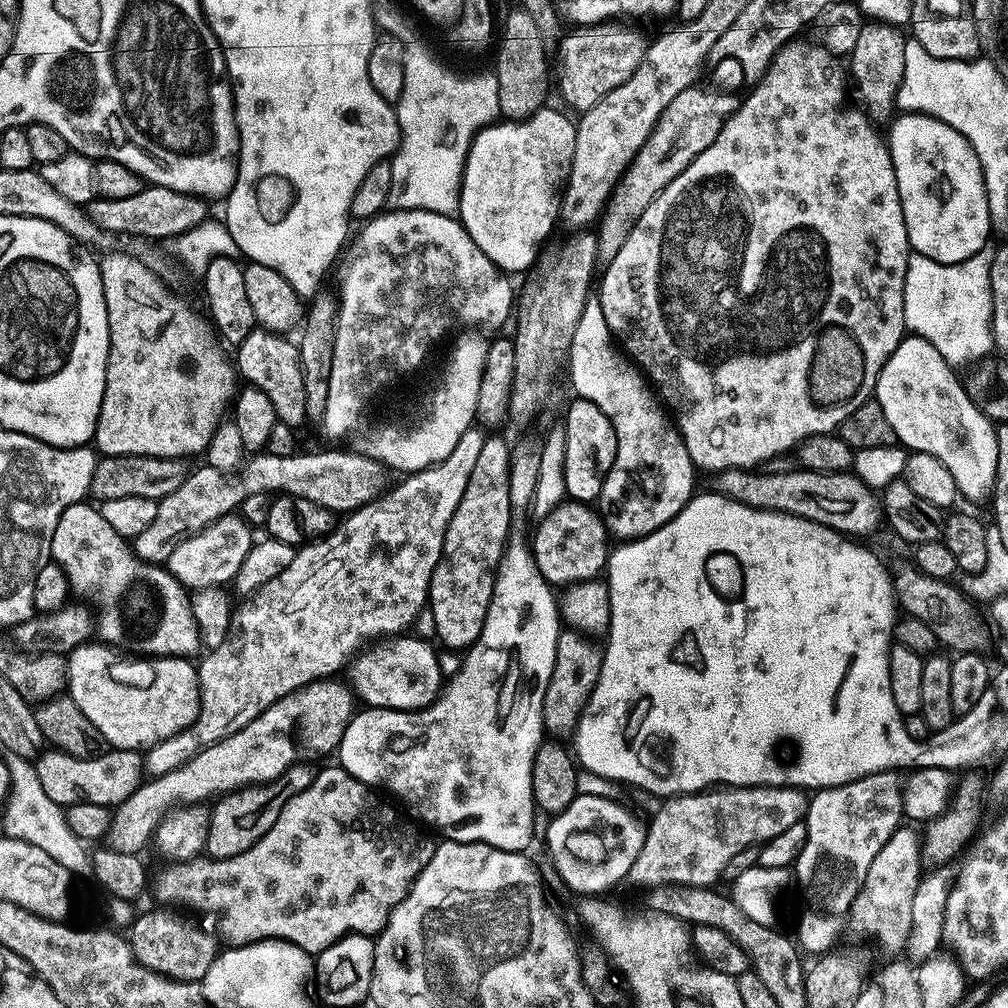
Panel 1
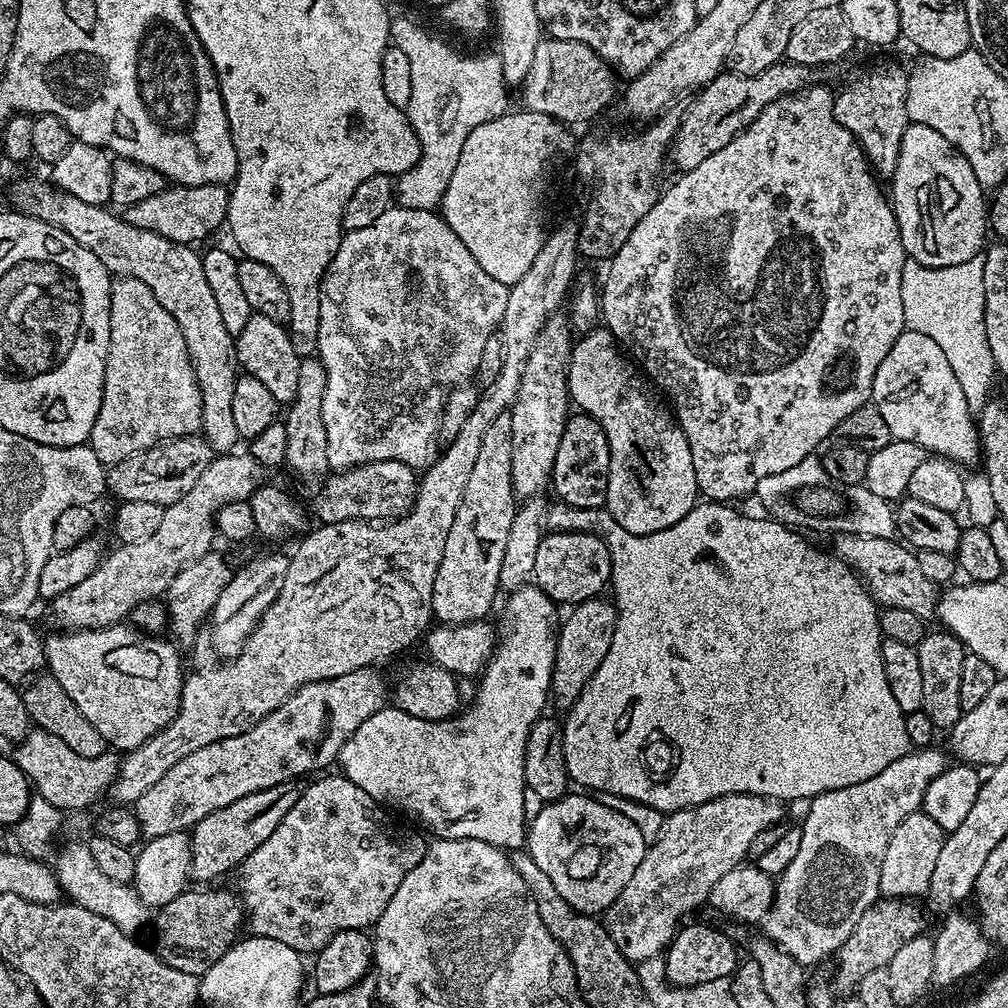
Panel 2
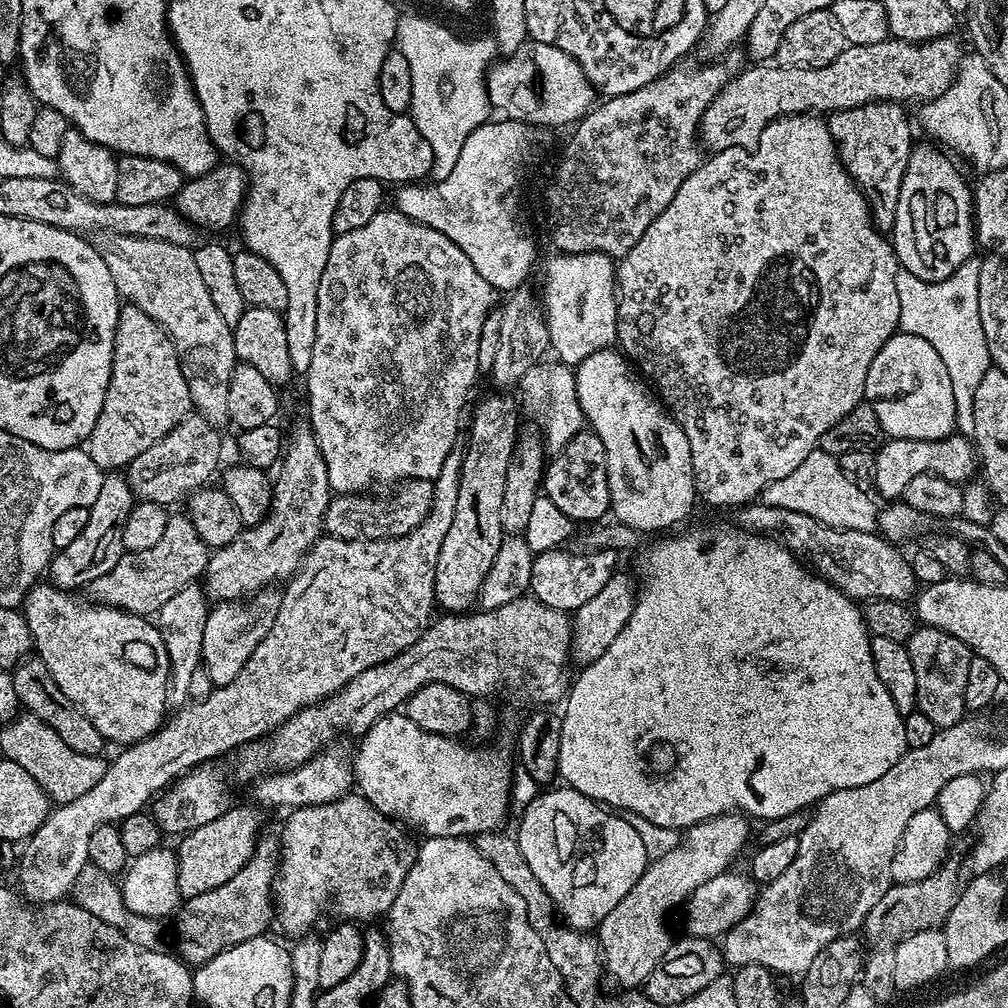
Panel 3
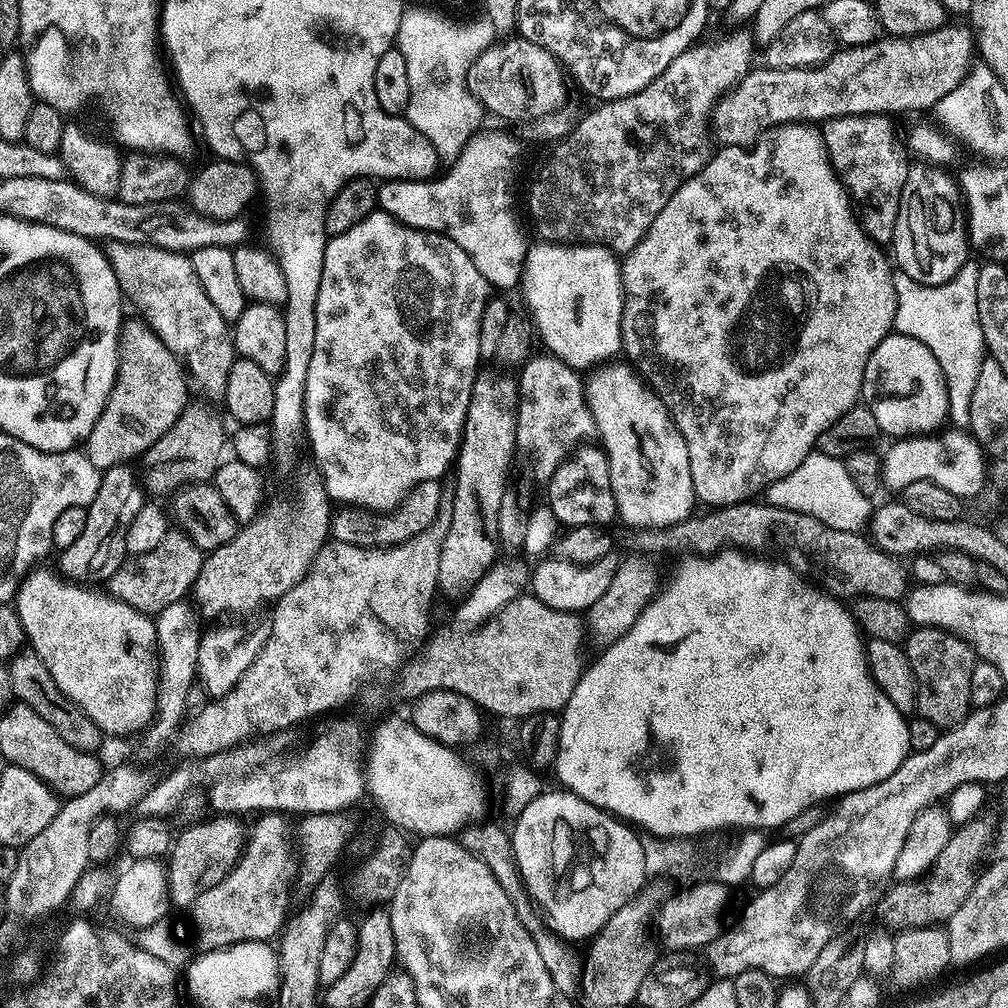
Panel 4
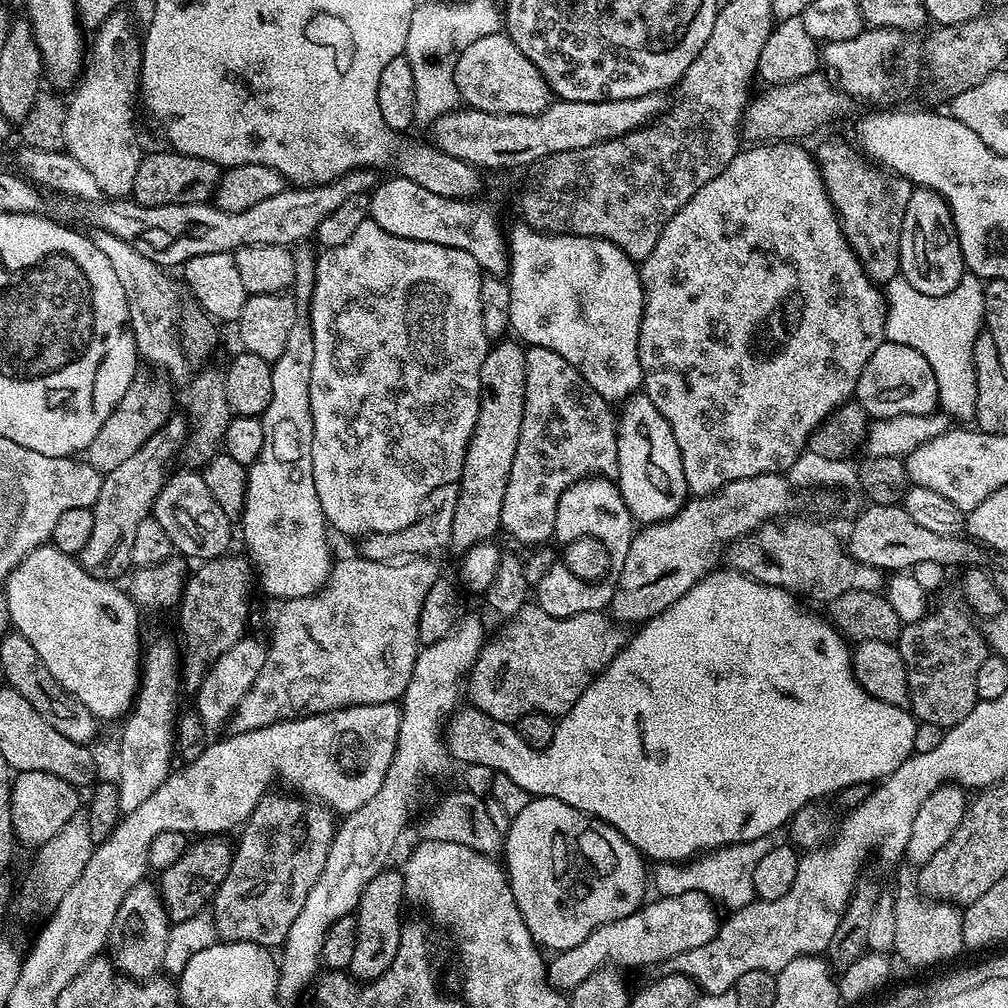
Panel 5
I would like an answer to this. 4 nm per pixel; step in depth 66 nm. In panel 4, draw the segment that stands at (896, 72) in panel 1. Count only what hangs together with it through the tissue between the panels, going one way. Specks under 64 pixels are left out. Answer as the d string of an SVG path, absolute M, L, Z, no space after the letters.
M884 114L835 116L822 124L828 161L836 172L836 179L848 192L860 227L877 246L891 245L894 238L898 206L902 202L902 190L910 167L909 153L896 141L896 128L888 120L891 119Z

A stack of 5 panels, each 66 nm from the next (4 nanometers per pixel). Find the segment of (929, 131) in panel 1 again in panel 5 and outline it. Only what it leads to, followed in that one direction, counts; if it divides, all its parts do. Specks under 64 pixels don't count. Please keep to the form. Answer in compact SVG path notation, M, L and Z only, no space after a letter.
M917 187L910 194L910 202L906 202L906 215L902 217L899 275L917 286L951 286L957 284L965 274L964 255L948 204L933 188Z

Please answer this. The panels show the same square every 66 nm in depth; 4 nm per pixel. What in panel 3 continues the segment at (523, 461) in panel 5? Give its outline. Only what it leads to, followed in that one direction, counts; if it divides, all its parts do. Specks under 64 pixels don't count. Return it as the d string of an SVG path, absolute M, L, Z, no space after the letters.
M538 362L530 370L526 370L518 385L518 393L520 392L518 400L522 405L523 413L525 410L540 427L539 435L542 437L545 449L549 453L557 454L575 435L585 431L586 421L582 406L578 402L575 371L567 364L548 363Z

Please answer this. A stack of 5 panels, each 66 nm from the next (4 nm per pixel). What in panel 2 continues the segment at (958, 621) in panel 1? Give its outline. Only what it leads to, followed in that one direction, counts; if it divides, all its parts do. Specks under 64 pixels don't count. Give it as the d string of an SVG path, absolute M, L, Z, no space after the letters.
M847 531L840 532L832 548L860 576L879 607L913 611L925 622L935 617L940 588L924 577L913 549L895 539L863 537Z

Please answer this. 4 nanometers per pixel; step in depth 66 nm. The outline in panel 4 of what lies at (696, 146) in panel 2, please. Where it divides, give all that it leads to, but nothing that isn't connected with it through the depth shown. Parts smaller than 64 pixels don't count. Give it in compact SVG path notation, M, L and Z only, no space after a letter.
M945 23L943 28L938 30L930 30L923 32L917 36L893 36L891 38L880 38L870 44L861 44L859 46L844 46L832 53L832 56L824 64L817 64L815 68L791 68L790 70L774 70L767 66L756 66L749 71L748 75L736 86L735 90L725 95L722 100L722 107L718 112L718 124L724 127L724 141L728 146L751 146L760 139L764 133L771 128L778 128L785 124L806 124L811 125L812 120L823 122L833 120L835 116L875 116L877 114L893 114L892 112L924 112L935 109L936 103L942 98L946 98L946 94L950 94L950 90L954 90L966 79L969 72L974 67L974 57L978 52L978 40L974 35L971 27L963 28L960 24Z

